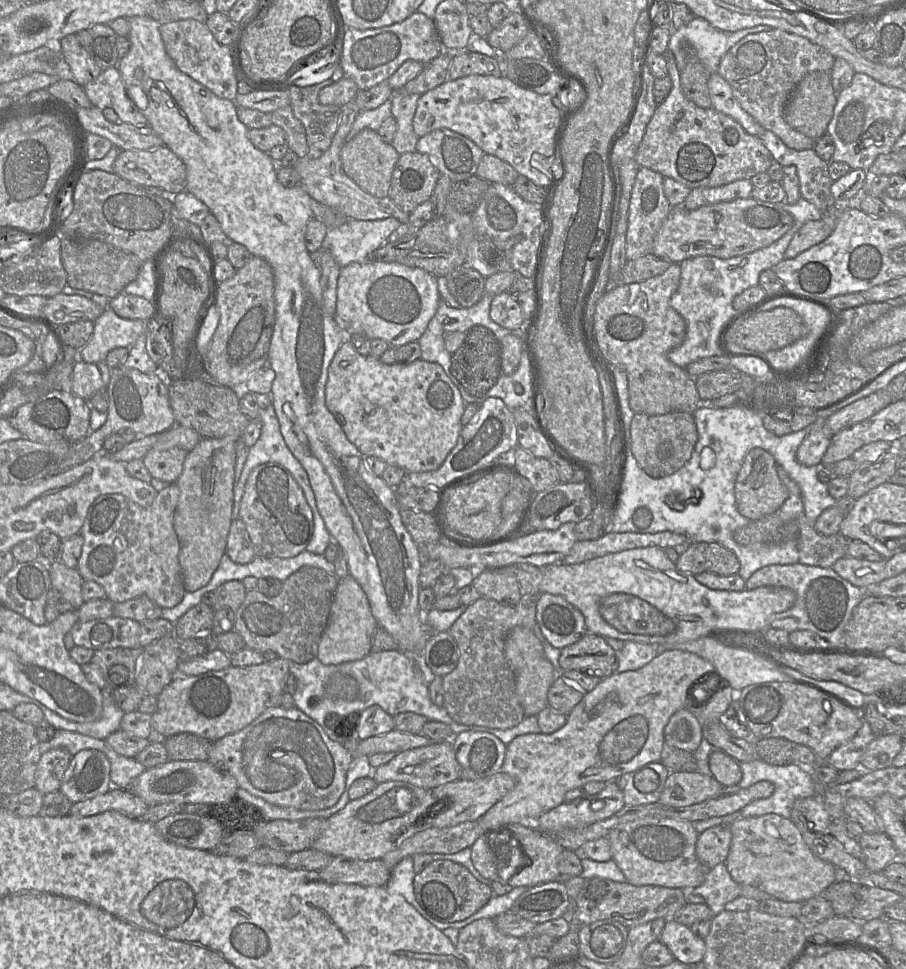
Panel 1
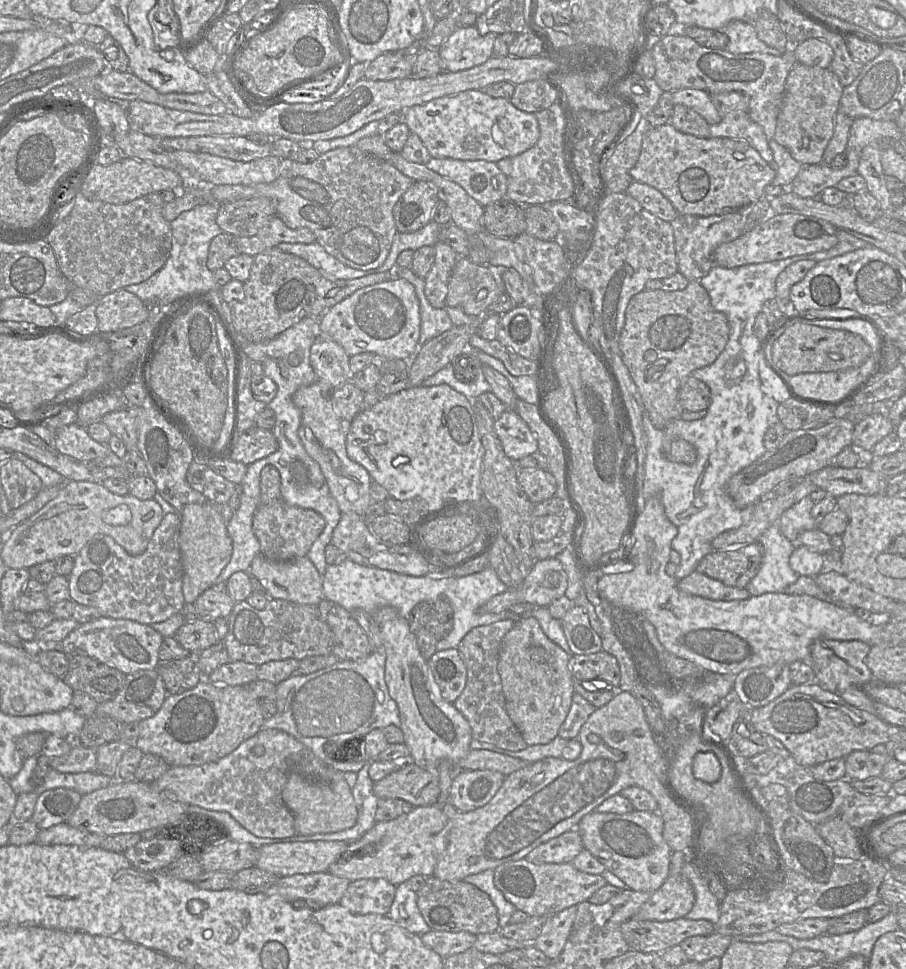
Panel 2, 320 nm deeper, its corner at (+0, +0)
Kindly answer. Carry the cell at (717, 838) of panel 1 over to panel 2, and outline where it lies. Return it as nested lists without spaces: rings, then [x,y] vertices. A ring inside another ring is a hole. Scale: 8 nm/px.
[[[681,874],[669,876],[631,919],[670,921],[684,918],[691,911],[694,903],[695,893],[689,881]]]

